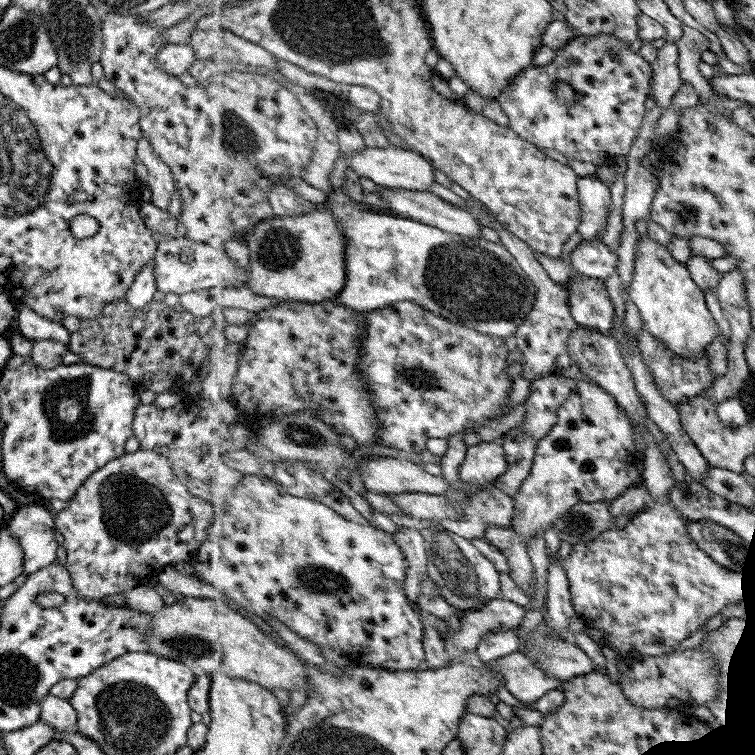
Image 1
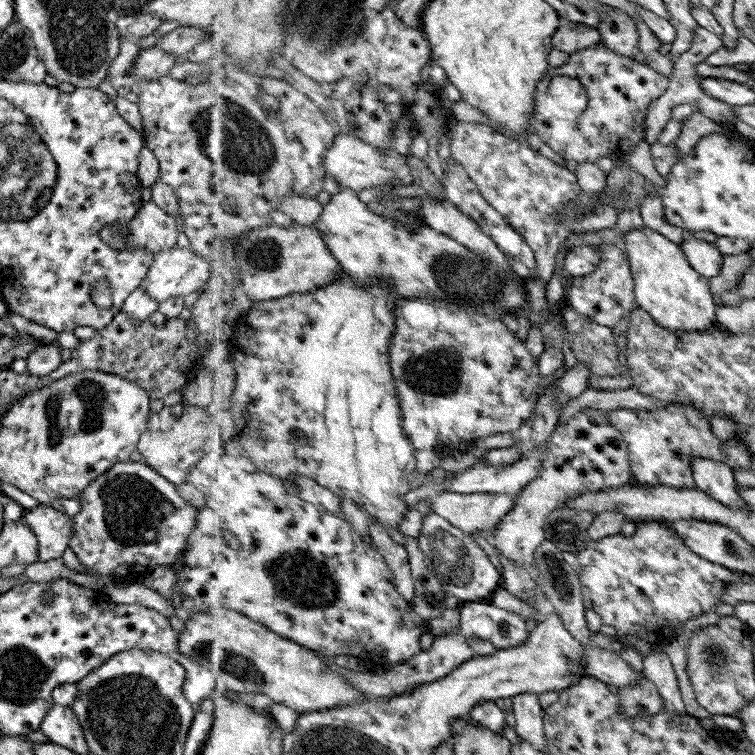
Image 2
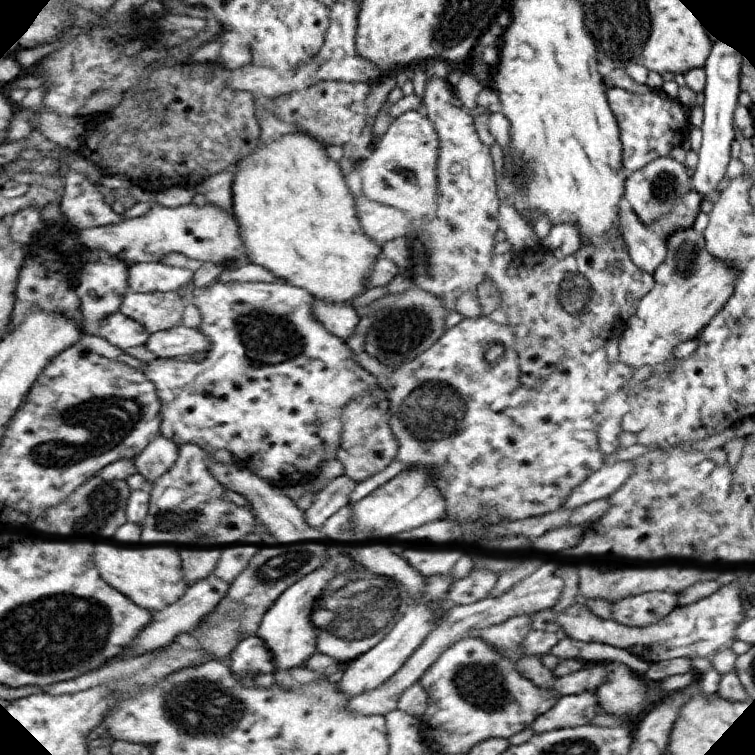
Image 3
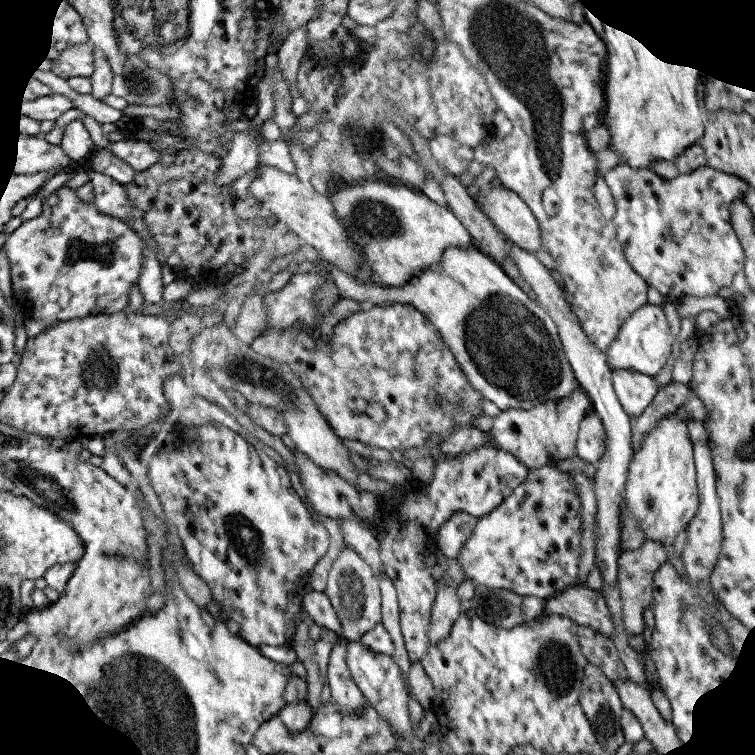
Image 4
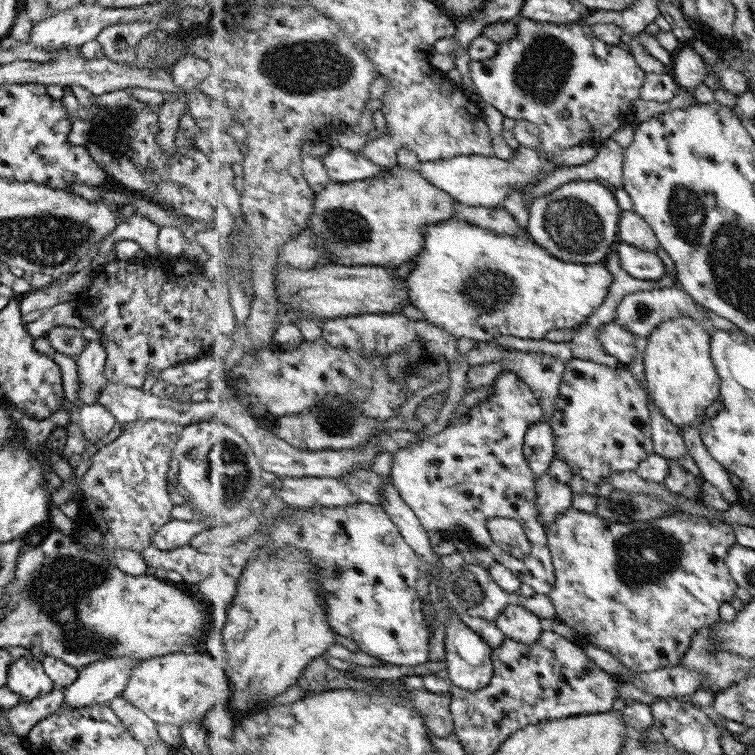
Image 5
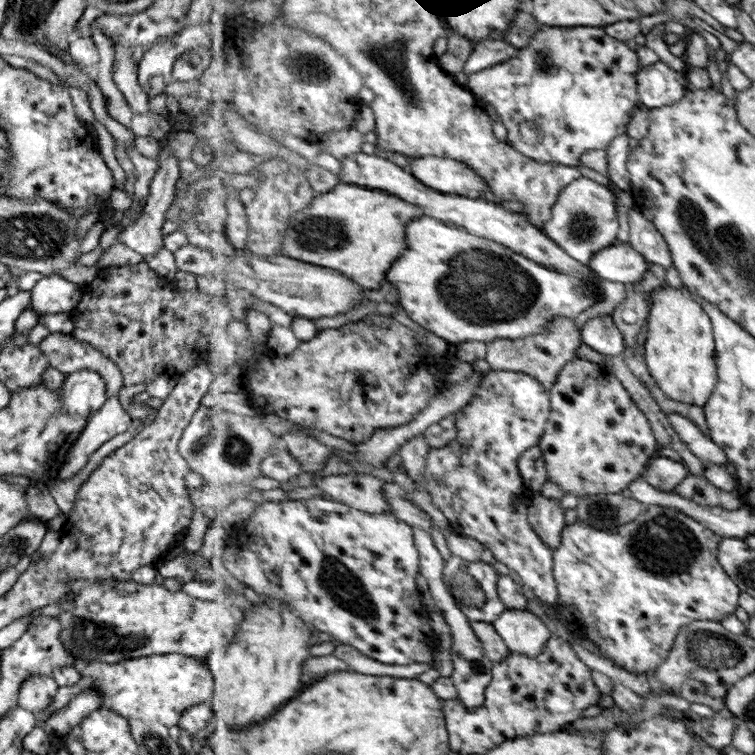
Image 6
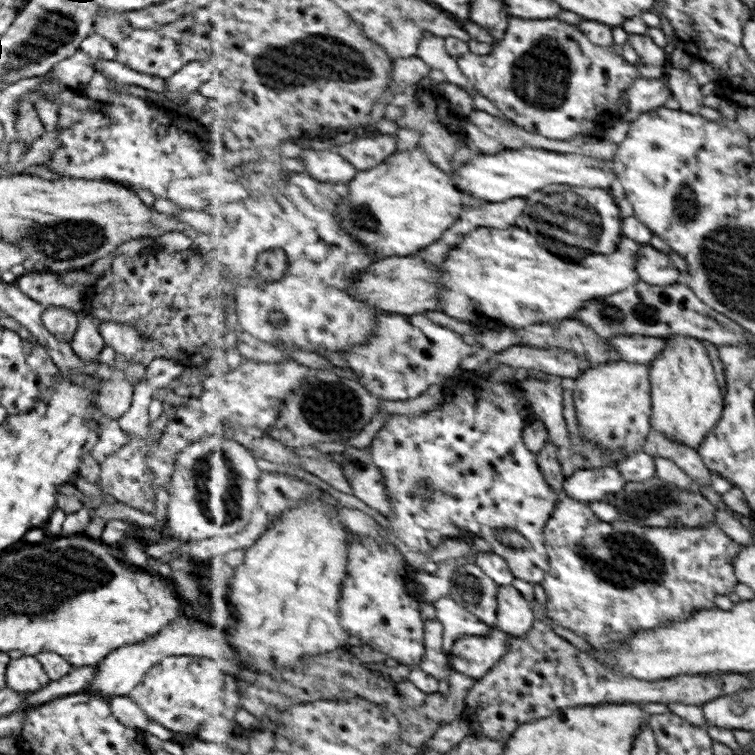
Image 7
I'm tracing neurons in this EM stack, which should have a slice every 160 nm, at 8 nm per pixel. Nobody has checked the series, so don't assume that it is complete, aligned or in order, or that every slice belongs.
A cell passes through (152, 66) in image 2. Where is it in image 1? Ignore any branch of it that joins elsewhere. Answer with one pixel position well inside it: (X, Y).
(175, 59)

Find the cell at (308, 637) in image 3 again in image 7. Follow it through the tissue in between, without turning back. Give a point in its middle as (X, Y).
(501, 279)

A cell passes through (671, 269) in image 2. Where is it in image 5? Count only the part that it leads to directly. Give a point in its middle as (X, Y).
(679, 365)

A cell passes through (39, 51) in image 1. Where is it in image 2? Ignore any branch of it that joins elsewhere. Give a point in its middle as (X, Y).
(12, 56)

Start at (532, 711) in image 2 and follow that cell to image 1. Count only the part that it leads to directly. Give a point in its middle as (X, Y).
(524, 679)

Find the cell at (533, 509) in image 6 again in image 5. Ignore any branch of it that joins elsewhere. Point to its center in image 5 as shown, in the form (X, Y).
(553, 498)

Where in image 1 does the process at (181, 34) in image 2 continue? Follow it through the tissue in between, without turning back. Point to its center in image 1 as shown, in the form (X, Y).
(358, 32)

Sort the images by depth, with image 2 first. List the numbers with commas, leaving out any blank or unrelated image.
2, 1, 4, 6, 5, 7, 3

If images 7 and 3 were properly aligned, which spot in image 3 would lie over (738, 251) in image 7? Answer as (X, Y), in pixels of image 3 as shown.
(221, 720)

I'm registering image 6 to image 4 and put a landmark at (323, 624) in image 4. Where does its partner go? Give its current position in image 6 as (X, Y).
(452, 619)

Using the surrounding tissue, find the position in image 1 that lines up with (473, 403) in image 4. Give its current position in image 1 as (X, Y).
(473, 353)

